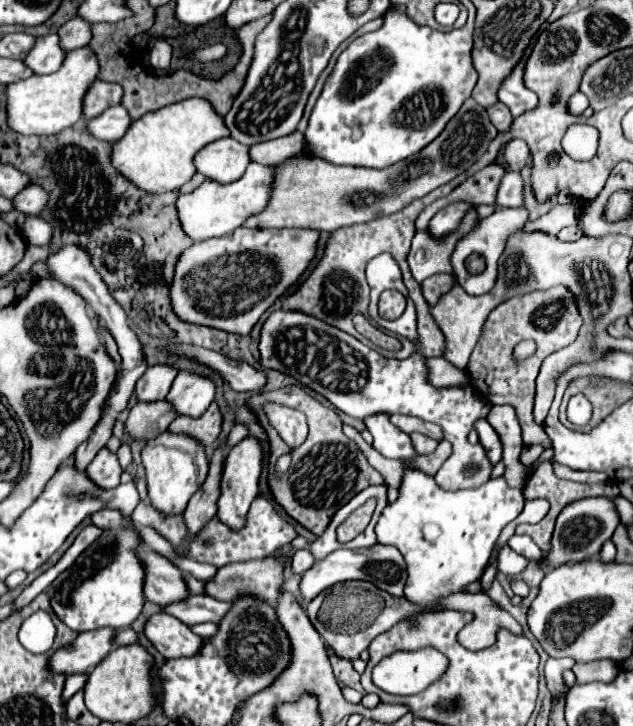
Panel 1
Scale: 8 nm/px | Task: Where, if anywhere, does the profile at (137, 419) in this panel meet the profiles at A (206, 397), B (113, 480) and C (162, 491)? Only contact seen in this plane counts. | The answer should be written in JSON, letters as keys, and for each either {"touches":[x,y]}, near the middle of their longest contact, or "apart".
{"A":{"touches":[171,407]},"B":"apart","C":{"touches":[156,436]}}

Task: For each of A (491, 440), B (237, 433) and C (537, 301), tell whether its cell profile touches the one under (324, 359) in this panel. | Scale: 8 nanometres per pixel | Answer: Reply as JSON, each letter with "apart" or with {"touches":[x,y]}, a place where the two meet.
{"A":{"touches":[485,455]},"B":"apart","C":{"touches":[480,394]}}

